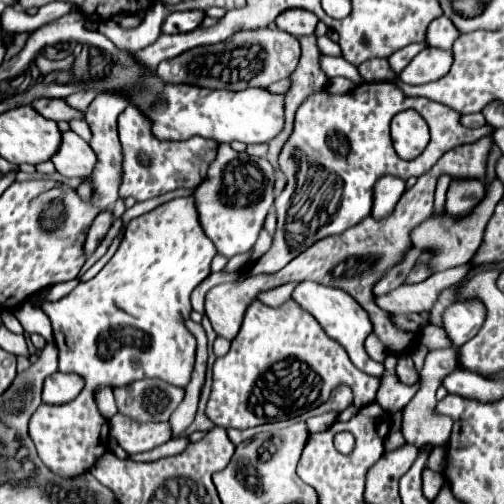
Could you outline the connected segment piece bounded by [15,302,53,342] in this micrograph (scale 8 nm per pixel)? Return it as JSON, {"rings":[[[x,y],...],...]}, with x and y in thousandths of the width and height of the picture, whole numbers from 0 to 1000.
{"rings":[[[50,599],[46,611],[38,611],[30,619],[30,627],[46,639],[50,659],[54,663],[81,663],[93,679],[105,675],[105,651],[101,651],[101,635],[93,631],[93,623],[81,611],[69,611],[62,599]]]}

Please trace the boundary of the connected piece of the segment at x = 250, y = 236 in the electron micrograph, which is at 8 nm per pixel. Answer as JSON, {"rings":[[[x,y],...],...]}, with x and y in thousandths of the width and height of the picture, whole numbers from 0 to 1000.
{"rings":[[[454,290],[431,298],[431,317],[419,321],[411,353],[387,377],[395,440],[407,464],[446,512],[490,500],[510,480],[514,456],[542,409],[542,333],[522,313],[466,302]]]}

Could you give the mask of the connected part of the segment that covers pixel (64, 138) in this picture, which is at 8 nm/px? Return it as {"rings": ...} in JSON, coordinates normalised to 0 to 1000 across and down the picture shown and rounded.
{"rings":[[[141,258],[121,266],[121,290],[101,310],[109,337],[133,353],[177,353],[188,329],[188,306],[165,274],[141,266]]]}

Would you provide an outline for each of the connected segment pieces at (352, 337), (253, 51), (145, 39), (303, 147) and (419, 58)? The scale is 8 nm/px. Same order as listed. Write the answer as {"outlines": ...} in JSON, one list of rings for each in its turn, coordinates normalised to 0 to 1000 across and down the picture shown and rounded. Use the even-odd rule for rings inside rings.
{"outlines":[[[[593,560],[593,563],[585,567],[585,575],[577,579],[577,595],[581,595],[593,611],[601,611],[605,619],[613,619],[613,623],[633,639],[633,647],[637,647],[661,675],[669,675],[669,679],[681,683],[681,690],[688,694],[696,718],[700,718],[712,734],[720,734],[720,738],[728,738],[728,742],[736,742],[736,746],[756,746],[756,742],[760,742],[760,722],[740,718],[740,714],[728,706],[724,690],[720,690],[724,671],[736,663],[736,635],[728,631],[728,619],[724,619],[692,583],[681,583],[681,575],[673,575],[673,571],[633,567],[629,560]]],[[[554,56],[478,60],[458,79],[423,91],[395,91],[339,119],[323,119],[312,131],[312,147],[327,163],[371,163],[407,175],[442,175],[442,179],[486,179],[494,171],[530,175],[550,159],[573,155],[577,143],[589,135],[593,111],[597,111],[593,79],[569,63],[558,63]]],[[[304,8],[304,12],[296,12],[292,32],[276,52],[252,60],[216,36],[196,48],[196,63],[208,67],[212,75],[220,75],[232,91],[240,91],[240,99],[268,99],[272,103],[272,99],[304,87],[315,75],[323,36],[327,36],[323,12]]],[[[716,163],[700,179],[692,179],[688,187],[653,187],[649,171],[637,171],[633,179],[613,187],[613,194],[593,210],[593,218],[585,226],[581,262],[577,262],[573,278],[562,286],[558,306],[554,306],[554,337],[565,345],[569,365],[565,365],[562,381],[546,393],[550,456],[546,456],[546,468],[542,468],[542,484],[510,520],[502,520],[478,544],[474,560],[494,552],[494,548],[506,548],[506,544],[554,540],[565,524],[573,524],[589,504],[609,496],[629,476],[657,468],[657,464],[677,464],[681,456],[716,440],[728,425],[736,425],[740,361],[748,353],[756,353],[764,345],[776,345],[776,349],[788,349],[788,353],[800,353],[800,357],[808,357],[812,349],[835,349],[835,345],[851,341],[855,329],[887,298],[899,298],[899,294],[923,286],[923,274],[958,274],[958,270],[974,266],[974,258],[978,258],[974,250],[954,250],[954,254],[942,254],[942,258],[923,254],[911,242],[911,226],[903,218],[895,218],[891,210],[847,198],[847,194],[812,194],[796,183],[796,175],[788,175],[776,163],[756,163],[756,167]],[[812,214],[827,218],[839,230],[839,238],[847,238],[851,258],[855,258],[855,286],[823,317],[796,317],[784,306],[780,286],[776,286],[772,242],[786,226],[800,222],[800,218],[812,218]]],[[[847,95],[831,103],[815,127],[792,147],[804,167],[847,167],[879,155],[899,127],[899,103],[875,95]]]]}

